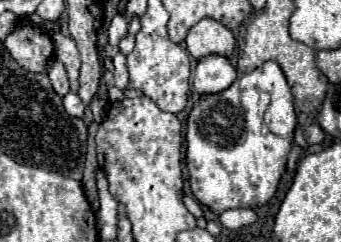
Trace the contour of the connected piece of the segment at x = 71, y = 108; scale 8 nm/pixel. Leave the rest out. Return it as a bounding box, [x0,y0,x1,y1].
[64,93,86,117]

